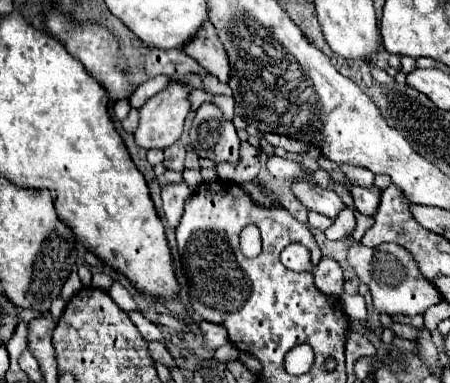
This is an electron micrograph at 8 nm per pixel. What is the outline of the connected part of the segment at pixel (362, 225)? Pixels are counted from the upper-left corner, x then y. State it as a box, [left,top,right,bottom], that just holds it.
[352,211,374,242]

